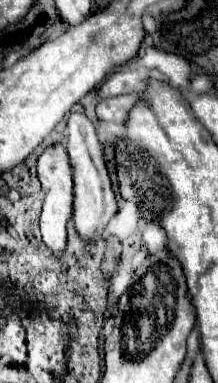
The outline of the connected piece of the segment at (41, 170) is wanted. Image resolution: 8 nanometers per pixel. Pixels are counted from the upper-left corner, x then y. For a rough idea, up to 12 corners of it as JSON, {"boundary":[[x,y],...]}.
{"boundary":[[62,142],[40,154],[40,232],[56,256],[72,218],[72,168]]}

